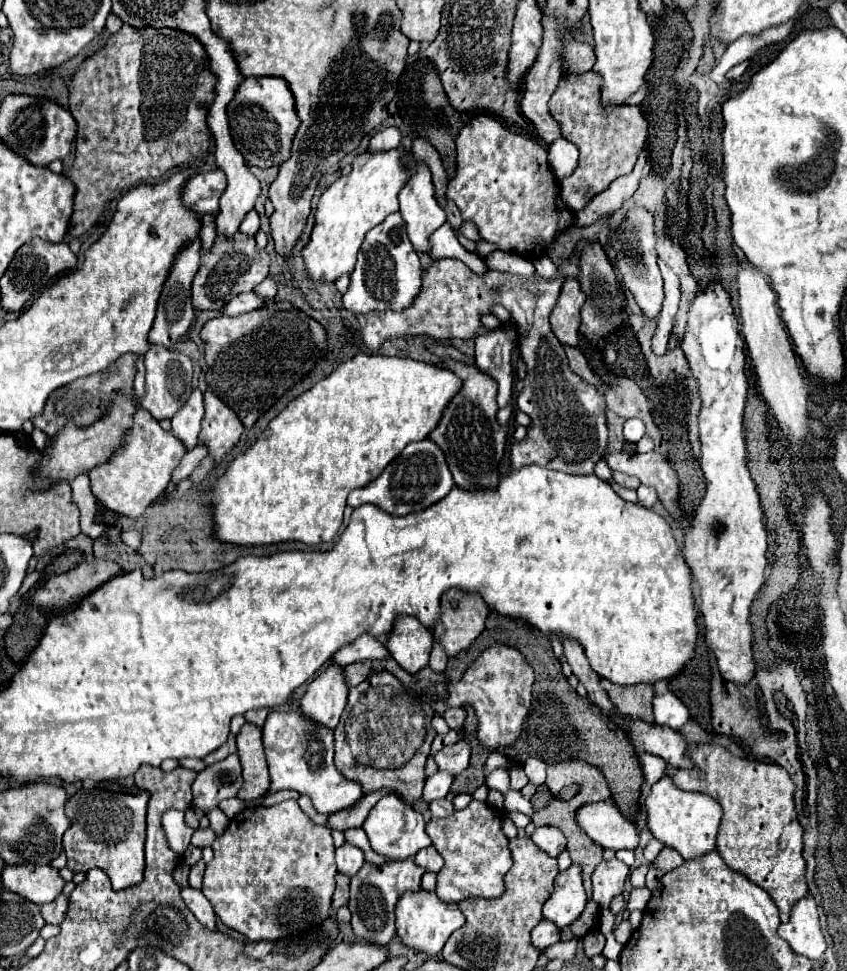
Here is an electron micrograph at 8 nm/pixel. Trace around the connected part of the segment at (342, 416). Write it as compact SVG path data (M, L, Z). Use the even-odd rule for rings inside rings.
M359 353L341 363L331 375L315 383L269 423L255 445L233 459L227 473L215 483L215 537L233 545L269 545L301 541L317 545L333 541L343 525L345 501L351 489L365 487L405 449L407 443L423 441L437 429L445 405L461 391L461 377L435 363Z

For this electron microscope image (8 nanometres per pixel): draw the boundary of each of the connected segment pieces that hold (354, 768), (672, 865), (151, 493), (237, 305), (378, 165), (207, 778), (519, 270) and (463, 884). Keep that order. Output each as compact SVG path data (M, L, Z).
M337 725L335 731L335 765L337 769L341 771L341 775L349 781L357 781L361 787L363 787L363 793L369 795L369 793L375 793L377 789L389 789L393 791L395 795L401 797L401 801L405 805L415 805L417 799L421 799L423 795L423 785L425 785L425 775L423 775L423 769L425 769L425 761L429 757L429 745L431 745L431 739L425 739L421 743L421 749L417 749L417 753L401 767L397 769L373 769L369 765L361 765L353 759L353 753L349 753L349 743L347 743L347 737L345 737L345 725Z
M663 847L663 851L657 855L657 859L655 859L651 865L653 865L655 869L663 871L663 873L669 873L669 871L677 869L683 861L685 861L685 859L683 859L677 851L673 851L671 847Z
M139 407L133 415L133 427L123 437L121 447L117 447L109 461L89 471L93 495L115 513L139 517L159 495L163 495L171 479L171 471L183 455L185 447L181 441L177 441L177 437L173 437L173 431L163 431L159 421L153 421L153 417L149 417L149 413Z
M251 291L251 293L241 293L241 295L233 297L233 299L225 305L225 309L221 309L219 313L223 313L223 315L243 315L243 313L249 313L249 311L259 309L259 307L263 307L263 305L265 305L263 299L259 299L259 297Z
M403 147L383 153L363 153L353 161L349 175L325 189L317 205L311 239L301 251L307 275L313 283L335 283L341 275L351 275L365 235L383 223L387 215L399 211L397 195L409 177L401 165L403 157Z
M237 753L229 755L223 761L217 761L205 767L193 783L193 805L203 813L215 809L223 799L235 797L243 785L241 761Z
M493 251L485 257L485 263L489 269L511 273L511 275L521 275L521 277L531 277L535 273L535 267L529 259L519 257L515 253L505 253L505 251Z
M471 801L469 807L455 811L447 819L431 819L427 825L427 835L431 837L435 849L443 855L445 865L437 873L437 897L445 903L457 903L467 897L499 897L505 891L503 877L511 869L511 851L507 847L507 837L501 831L501 815L493 811L489 805Z

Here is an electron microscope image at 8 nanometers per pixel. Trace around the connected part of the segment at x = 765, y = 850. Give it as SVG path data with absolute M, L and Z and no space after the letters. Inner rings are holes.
M699 743L695 747L689 747L689 753L691 753L693 769L669 767L669 769L665 769L665 775L669 775L677 787L681 787L685 791L707 793L723 807L721 829L717 833L717 851L721 853L723 861L731 869L743 873L749 881L763 887L771 895L771 899L777 903L781 921L789 921L791 907L809 893L807 883L805 883L805 859L801 855L803 829L797 821L795 803L793 803L795 785L793 785L789 773L785 771L785 767L775 765L775 763L763 763L763 761L735 757L725 747L713 745L713 743Z

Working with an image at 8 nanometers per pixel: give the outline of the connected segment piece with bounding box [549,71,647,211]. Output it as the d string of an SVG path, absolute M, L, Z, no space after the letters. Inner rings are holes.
M589 71L583 75L565 73L551 95L549 111L561 125L561 133L579 149L579 163L575 171L561 179L561 199L573 211L581 211L591 197L605 191L617 177L629 175L641 155L647 121L641 107L607 107L601 103L601 79Z

